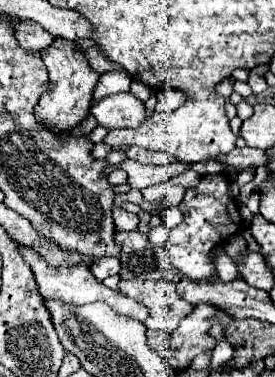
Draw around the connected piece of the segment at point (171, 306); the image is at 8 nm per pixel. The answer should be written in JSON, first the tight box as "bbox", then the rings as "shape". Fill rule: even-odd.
{"bbox":[119,280,193,332],"shape":[[[121,280],[119,290],[125,296],[131,296],[133,300],[137,300],[149,308],[151,314],[145,320],[145,326],[149,330],[171,332],[193,310],[193,304],[179,298],[173,282],[165,282],[165,280],[147,280],[147,282]]]}

